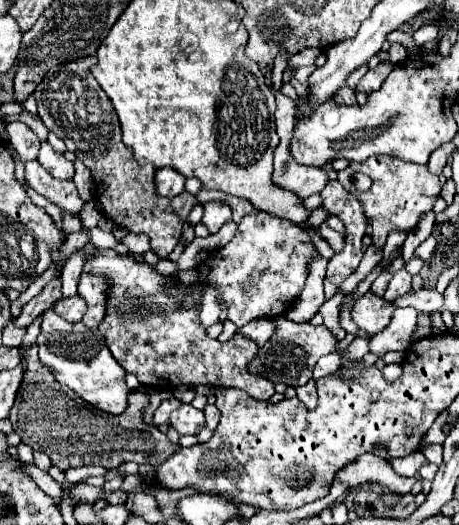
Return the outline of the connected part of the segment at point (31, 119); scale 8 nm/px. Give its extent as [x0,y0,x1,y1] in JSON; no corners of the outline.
[19,105,49,143]

